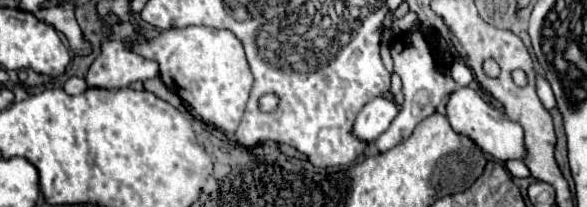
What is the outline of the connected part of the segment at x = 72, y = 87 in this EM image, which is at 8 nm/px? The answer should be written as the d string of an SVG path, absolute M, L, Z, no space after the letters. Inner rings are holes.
M79 77L70 78L64 85L64 90L71 95L77 95L85 92L88 88L85 79Z

